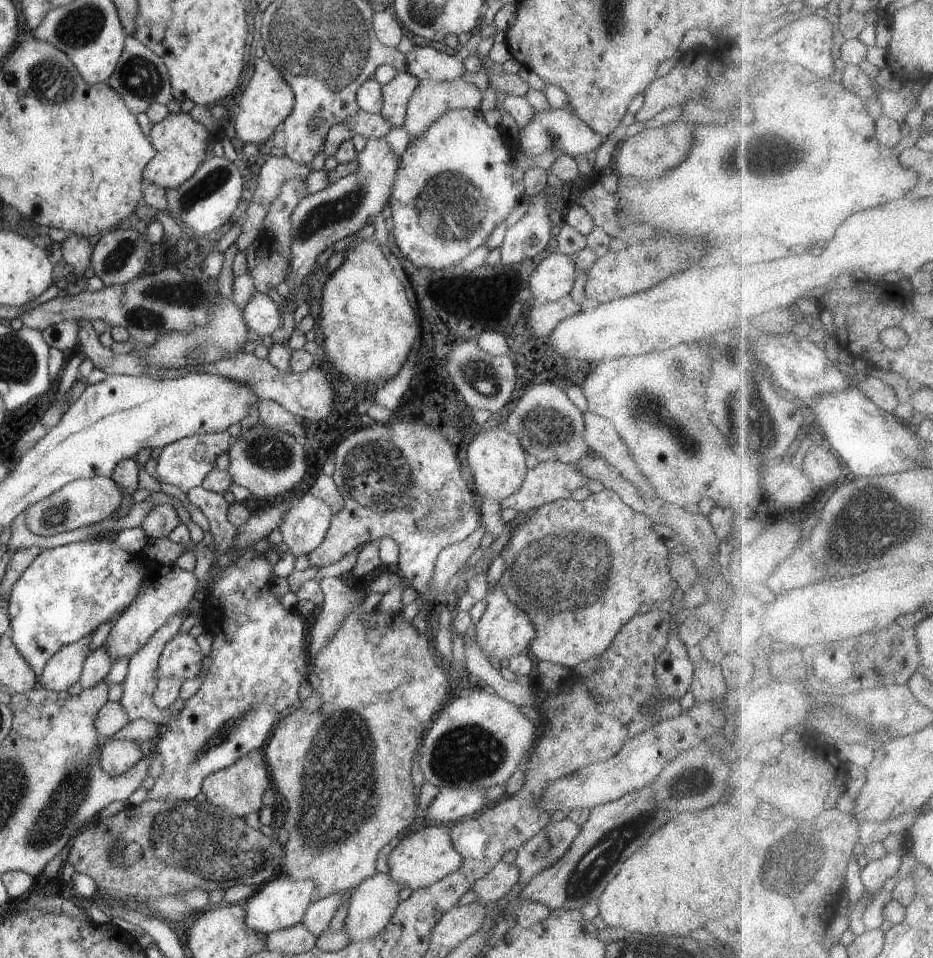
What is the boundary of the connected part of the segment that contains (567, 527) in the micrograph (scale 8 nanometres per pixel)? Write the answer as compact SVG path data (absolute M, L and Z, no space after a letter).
M604 489L597 494L590 494L586 500L576 502L572 499L556 500L555 502L543 505L542 507L528 511L528 516L522 524L518 524L515 534L512 534L510 542L504 548L504 555L508 555L504 576L499 582L504 588L504 594L510 602L520 606L528 616L530 622L536 628L536 636L530 642L529 651L534 658L542 661L550 661L563 668L574 669L580 662L596 659L610 648L610 644L616 638L616 634L637 614L642 604L653 604L655 607L666 606L672 600L677 584L668 570L668 548L663 544L663 539L652 530L652 521L648 516L635 512L629 508L620 496L609 489Z

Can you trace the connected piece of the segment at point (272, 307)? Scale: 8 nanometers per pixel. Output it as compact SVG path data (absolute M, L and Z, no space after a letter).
M255 291L254 296L250 298L250 302L244 306L244 310L241 312L247 328L258 337L264 338L274 334L282 324L279 306L267 294L260 294L260 292Z

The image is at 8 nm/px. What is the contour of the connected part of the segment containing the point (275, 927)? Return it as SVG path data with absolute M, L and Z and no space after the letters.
M280 874L266 882L258 892L246 900L246 926L270 934L299 924L316 898L314 880L292 880L288 874Z

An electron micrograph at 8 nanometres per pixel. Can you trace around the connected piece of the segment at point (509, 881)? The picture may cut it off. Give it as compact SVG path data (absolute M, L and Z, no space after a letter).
M500 860L486 876L472 884L470 890L473 890L477 896L475 903L486 907L492 902L497 902L512 891L512 888L518 884L518 878L518 868L514 863L506 864L504 860Z

